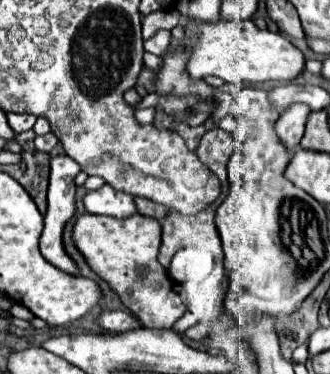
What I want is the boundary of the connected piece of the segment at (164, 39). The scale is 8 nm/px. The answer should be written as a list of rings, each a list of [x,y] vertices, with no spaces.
[[[157,30],[149,40],[145,40],[145,50],[151,54],[161,56],[165,52],[165,48],[169,46],[171,40],[171,32],[169,30]]]

